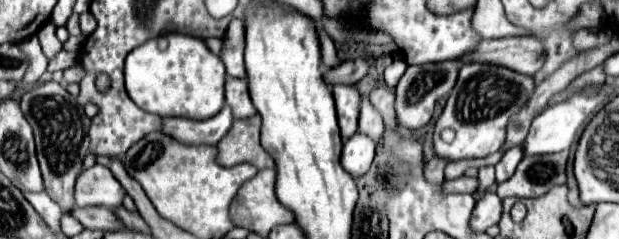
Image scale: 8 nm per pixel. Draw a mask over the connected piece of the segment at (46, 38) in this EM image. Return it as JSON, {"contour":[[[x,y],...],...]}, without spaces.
{"contour":[[[51,22],[43,24],[43,28],[37,32],[37,38],[39,38],[41,48],[43,48],[43,52],[45,52],[47,58],[53,58],[53,54],[57,54],[57,52],[63,50],[63,44],[57,40],[55,26]]]}

